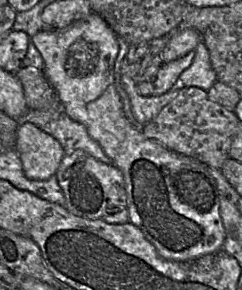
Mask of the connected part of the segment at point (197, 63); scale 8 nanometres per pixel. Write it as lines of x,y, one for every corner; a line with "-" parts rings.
201,40
195,49
191,65
180,74
177,82
182,87
198,87
208,91
216,81
217,75
210,61
209,51

